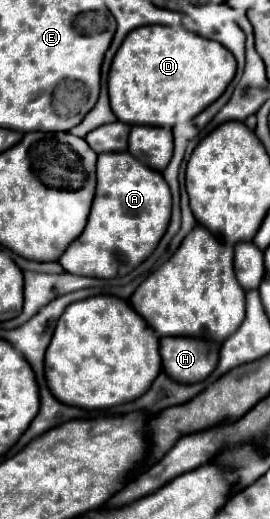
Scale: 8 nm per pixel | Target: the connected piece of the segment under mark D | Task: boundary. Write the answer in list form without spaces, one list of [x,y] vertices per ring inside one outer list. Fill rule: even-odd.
[[[141,26],[129,32],[109,70],[109,101],[125,124],[173,127],[213,104],[235,76],[235,56],[219,42],[183,28]]]

